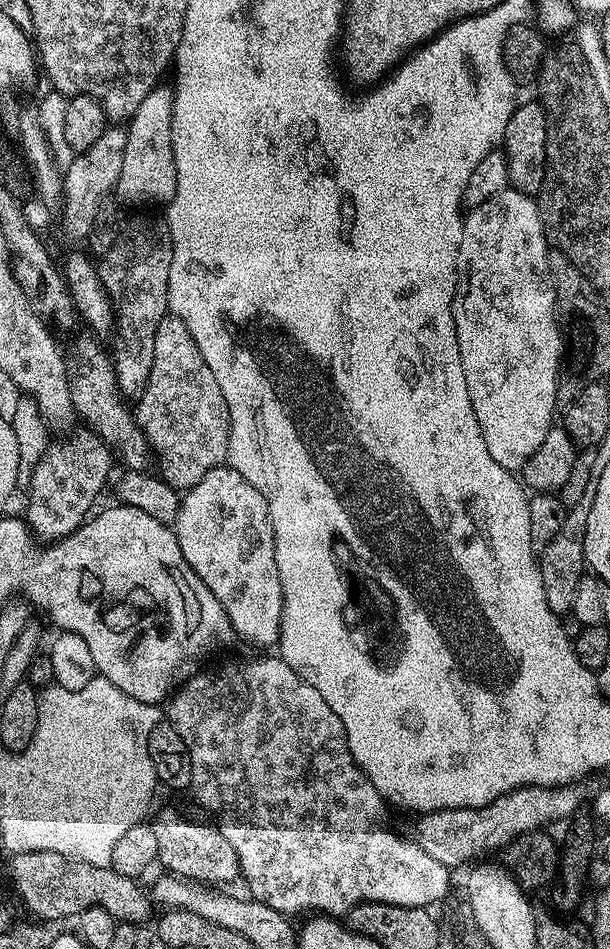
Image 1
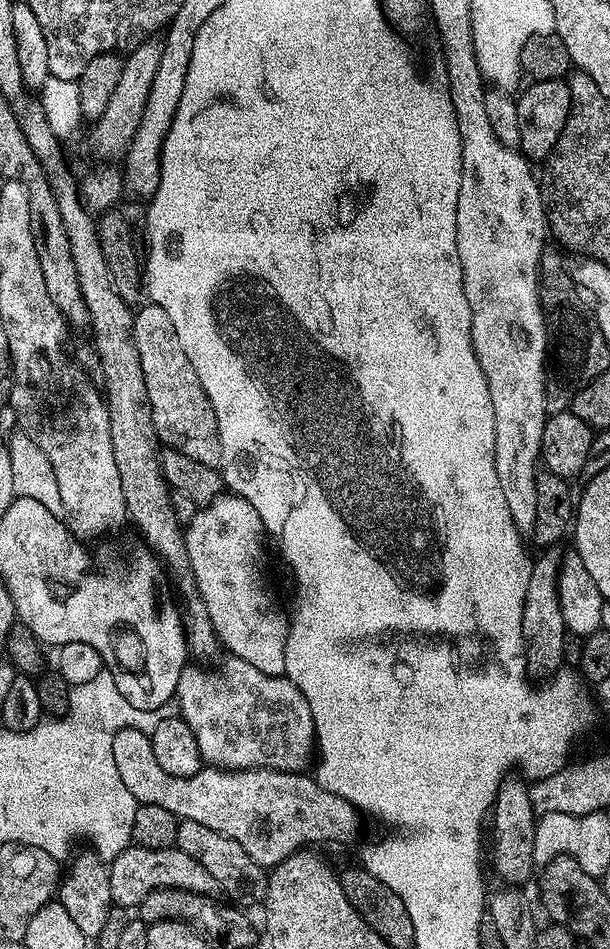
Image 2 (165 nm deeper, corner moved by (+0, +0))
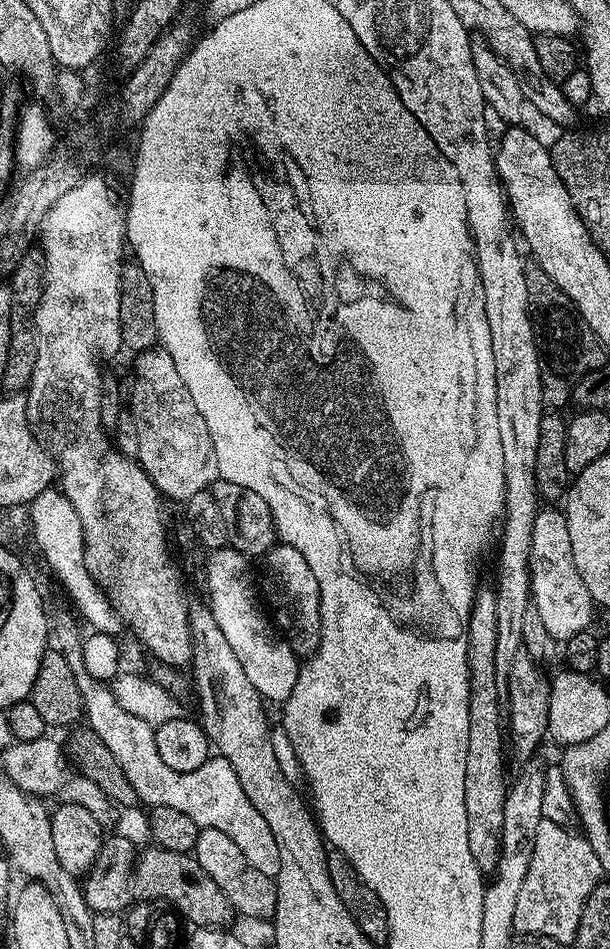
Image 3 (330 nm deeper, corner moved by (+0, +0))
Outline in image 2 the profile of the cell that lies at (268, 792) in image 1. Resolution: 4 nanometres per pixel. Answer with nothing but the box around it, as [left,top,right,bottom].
[176,654,317,773]

